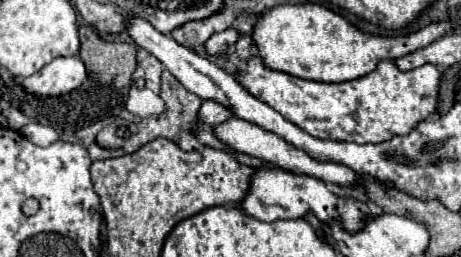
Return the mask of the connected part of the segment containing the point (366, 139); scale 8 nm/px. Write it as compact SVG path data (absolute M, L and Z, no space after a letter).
M257 55L247 61L245 71L237 71L237 81L253 97L279 111L285 119L305 129L309 135L353 143L381 143L395 135L407 135L419 121L425 121L437 111L439 79L441 71L431 63L403 73L393 61L383 61L369 75L353 81L307 81L265 67L263 59Z

